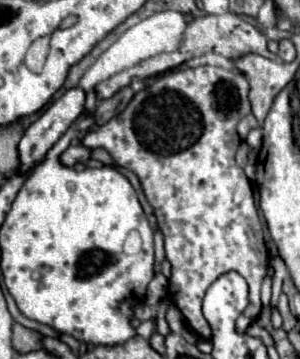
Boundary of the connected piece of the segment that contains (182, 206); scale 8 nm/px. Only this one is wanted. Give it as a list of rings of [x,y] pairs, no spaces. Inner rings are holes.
[[[219,66],[183,68],[183,70],[165,72],[163,76],[155,78],[147,88],[143,88],[141,92],[137,92],[137,94],[133,96],[133,100],[127,104],[127,108],[125,108],[119,116],[111,118],[107,124],[99,126],[97,130],[87,132],[85,138],[81,140],[81,144],[83,144],[85,148],[105,148],[105,150],[111,154],[111,158],[113,158],[115,164],[119,164],[119,166],[131,170],[131,172],[137,174],[137,178],[141,180],[143,192],[145,192],[145,196],[147,196],[147,202],[153,206],[155,216],[157,216],[157,222],[159,222],[159,228],[161,228],[161,232],[163,232],[163,236],[165,236],[165,256],[167,256],[167,260],[171,262],[171,268],[173,268],[173,274],[171,274],[171,278],[169,278],[169,288],[167,288],[169,298],[175,302],[175,306],[177,306],[177,308],[181,310],[181,314],[185,316],[185,324],[187,324],[189,328],[193,328],[199,338],[207,338],[207,340],[209,340],[209,336],[211,336],[211,328],[209,328],[207,320],[205,320],[203,314],[201,314],[201,300],[203,300],[203,296],[205,296],[205,290],[213,284],[215,278],[219,278],[219,274],[225,274],[225,272],[235,270],[235,272],[239,272],[239,274],[247,280],[247,284],[251,286],[249,306],[245,308],[245,314],[241,314],[239,320],[237,320],[239,332],[245,332],[247,326],[249,326],[251,322],[255,322],[257,316],[259,316],[259,312],[261,312],[259,292],[261,292],[261,282],[263,282],[263,278],[265,278],[265,274],[267,274],[267,262],[269,262],[269,258],[267,258],[267,248],[265,248],[265,240],[263,240],[263,232],[261,232],[261,220],[259,220],[259,214],[257,214],[257,208],[255,208],[255,200],[253,200],[253,194],[251,194],[253,190],[251,190],[249,178],[245,176],[243,168],[239,168],[239,166],[235,164],[235,152],[237,152],[237,146],[239,146],[239,142],[241,142],[241,138],[239,138],[235,126],[237,126],[237,122],[239,122],[243,116],[247,116],[249,112],[251,112],[251,108],[249,108],[249,100],[247,100],[247,78],[245,78],[243,74],[235,74],[235,72],[225,70],[225,68],[219,68]]]

